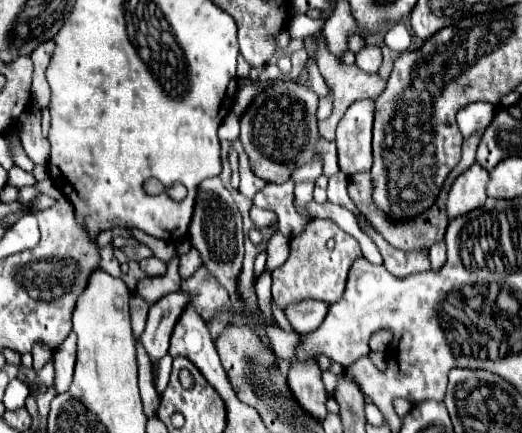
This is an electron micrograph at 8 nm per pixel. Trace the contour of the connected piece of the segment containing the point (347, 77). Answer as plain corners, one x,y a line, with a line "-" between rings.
322,31
314,33
312,37
316,39
316,51
314,51
314,55
316,55
316,59
318,59
320,73
322,73
324,81
326,81
326,83
332,87
332,91
334,91
334,111
332,111
332,115
330,115
328,119
320,121
318,127
320,127
320,135
322,135
324,139
334,141
334,131
336,131
336,125
338,125
338,121
342,119
344,111
346,111
354,101
358,101
358,99
378,97
378,95
384,91
384,87
386,87
386,79
382,79
378,73
364,73
364,71
358,69
356,65
350,65
350,67
348,67
348,65
340,63
338,57
336,57
336,55
330,55
330,49
326,49
326,39
322,39

